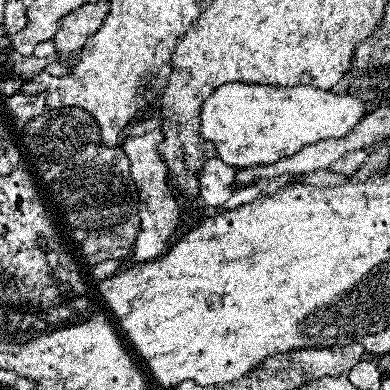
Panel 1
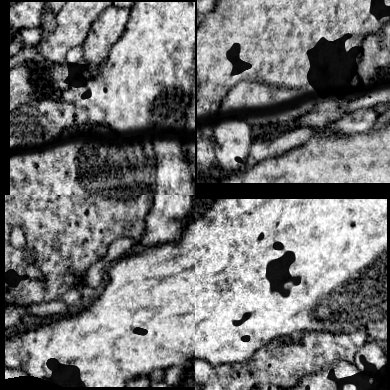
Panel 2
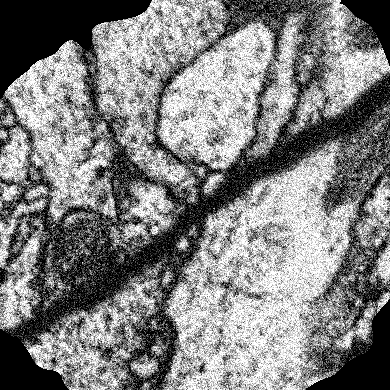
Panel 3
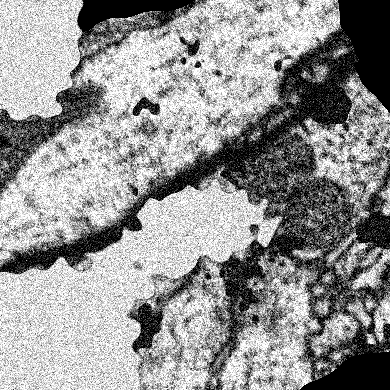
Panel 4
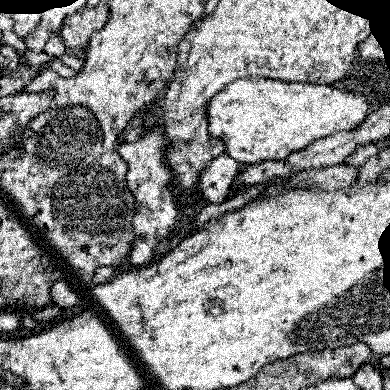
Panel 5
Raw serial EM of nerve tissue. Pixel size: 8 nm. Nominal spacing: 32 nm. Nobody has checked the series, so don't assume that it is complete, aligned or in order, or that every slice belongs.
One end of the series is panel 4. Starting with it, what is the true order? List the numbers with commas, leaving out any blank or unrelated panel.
4, 3, 5, 1, 2

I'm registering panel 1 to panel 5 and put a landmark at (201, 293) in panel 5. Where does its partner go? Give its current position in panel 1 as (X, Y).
(202, 288)

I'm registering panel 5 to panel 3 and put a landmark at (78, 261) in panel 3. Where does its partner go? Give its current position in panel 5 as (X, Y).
(58, 143)

